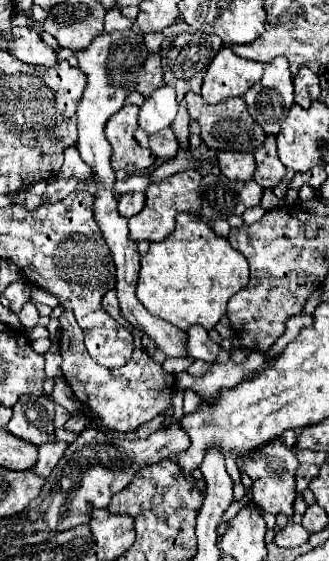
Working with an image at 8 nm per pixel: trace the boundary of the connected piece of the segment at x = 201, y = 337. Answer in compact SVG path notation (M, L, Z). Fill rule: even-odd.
M191 327L187 331L187 355L193 359L203 359L203 361L215 361L219 353L219 345L211 341L209 333L203 331L203 327Z

